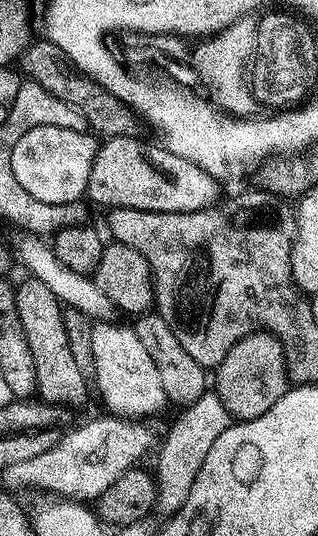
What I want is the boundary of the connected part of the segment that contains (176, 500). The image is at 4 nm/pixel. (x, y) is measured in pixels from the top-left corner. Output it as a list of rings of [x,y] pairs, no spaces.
[[[211,390],[190,403],[183,412],[183,416],[168,432],[163,445],[162,442],[158,445],[159,457],[155,460],[155,468],[153,467],[161,485],[157,512],[163,518],[170,518],[177,510],[181,510],[181,506],[185,506],[185,498],[189,498],[189,490],[197,479],[197,470],[201,470],[201,462],[205,462],[213,442],[217,442],[217,437],[225,434],[233,422],[229,410],[225,410],[225,402],[221,402],[221,398]]]

